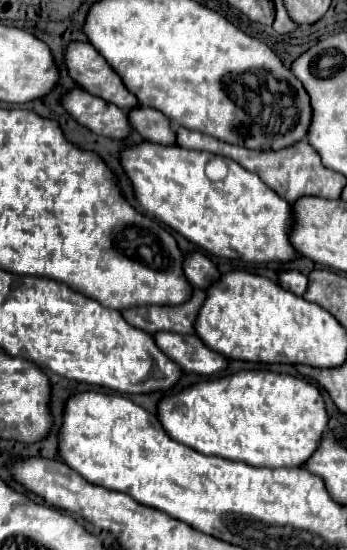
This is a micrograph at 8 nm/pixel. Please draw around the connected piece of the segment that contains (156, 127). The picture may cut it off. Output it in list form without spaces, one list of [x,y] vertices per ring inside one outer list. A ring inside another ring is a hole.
[[[133,107],[127,111],[127,119],[133,131],[137,131],[143,139],[171,145],[175,143],[175,131],[171,129],[169,119],[151,107]]]

